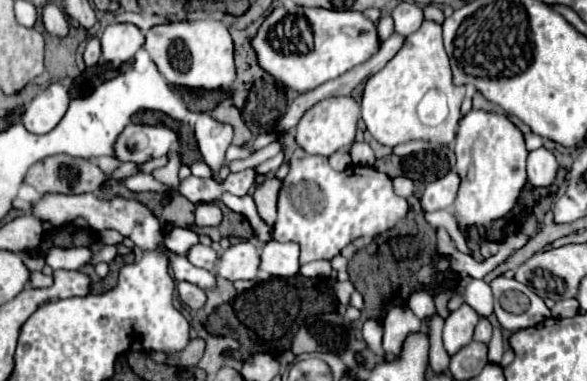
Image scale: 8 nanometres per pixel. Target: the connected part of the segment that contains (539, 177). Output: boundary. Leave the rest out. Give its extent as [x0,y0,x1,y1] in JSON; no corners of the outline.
[527,147,559,187]

